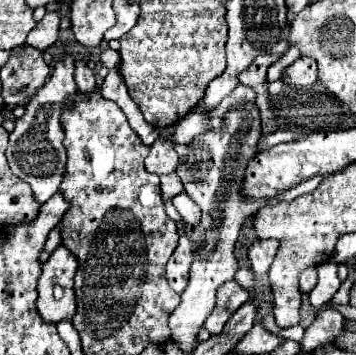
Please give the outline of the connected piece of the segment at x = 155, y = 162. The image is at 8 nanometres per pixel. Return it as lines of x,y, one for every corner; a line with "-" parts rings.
174,126
160,130
160,136
150,146
150,154
146,156
146,170
152,174
172,174
178,166
178,154
172,144

